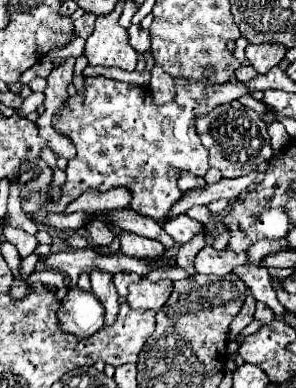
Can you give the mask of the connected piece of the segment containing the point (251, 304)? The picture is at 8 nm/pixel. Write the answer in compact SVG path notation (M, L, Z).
M249 295L245 301L245 307L239 311L239 315L229 325L229 341L233 341L253 321L253 311L255 311L255 299Z

